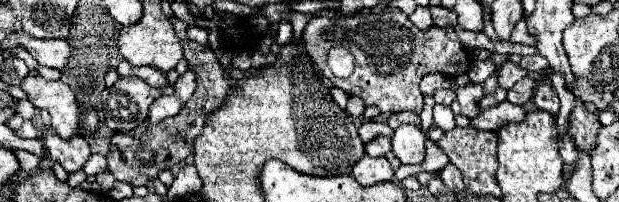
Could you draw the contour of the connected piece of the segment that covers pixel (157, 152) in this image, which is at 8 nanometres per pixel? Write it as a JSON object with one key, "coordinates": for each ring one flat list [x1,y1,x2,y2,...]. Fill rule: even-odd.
{"coordinates":[[176,16,170,18,182,48,184,48,184,56,188,60,188,68,194,68,196,72,196,82,198,88,192,94,192,98,188,100,188,104,184,104,184,108,168,120,162,120,160,124,152,126,146,134,142,134,142,138,132,138,128,134,114,134,110,138,110,152,106,154,108,160,108,170,110,174,120,180,120,182,128,182,132,186,144,186,148,180,154,180,158,176,160,170,168,168,172,170,174,166,182,166,192,158,192,140,200,134,202,126,206,124,206,116,210,116,216,108,220,108,220,104,224,102,232,82,230,78,226,78,222,64,218,62,216,54,208,48,208,46,200,46,192,40,188,40,186,36,186,28,188,24]]}

